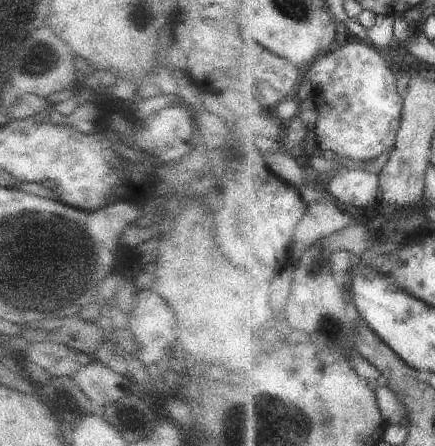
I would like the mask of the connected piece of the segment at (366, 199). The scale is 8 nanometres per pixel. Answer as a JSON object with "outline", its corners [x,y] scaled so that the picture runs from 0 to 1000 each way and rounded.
{"outline":[[[834,377],[772,379],[752,435],[777,455],[837,466],[862,457],[876,435],[874,392]]]}

